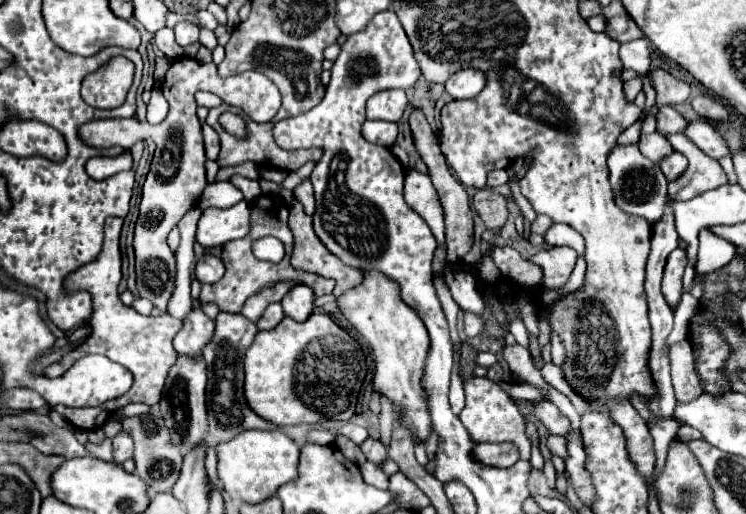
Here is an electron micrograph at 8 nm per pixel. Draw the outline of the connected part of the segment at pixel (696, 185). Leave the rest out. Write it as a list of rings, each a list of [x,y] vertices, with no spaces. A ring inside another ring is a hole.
[[[667,134],[667,140],[677,152],[685,154],[689,160],[687,170],[677,180],[669,182],[669,196],[673,196],[673,200],[689,200],[697,194],[703,194],[705,190],[719,188],[727,182],[727,176],[719,162],[709,158],[695,144],[689,144],[683,134]]]

